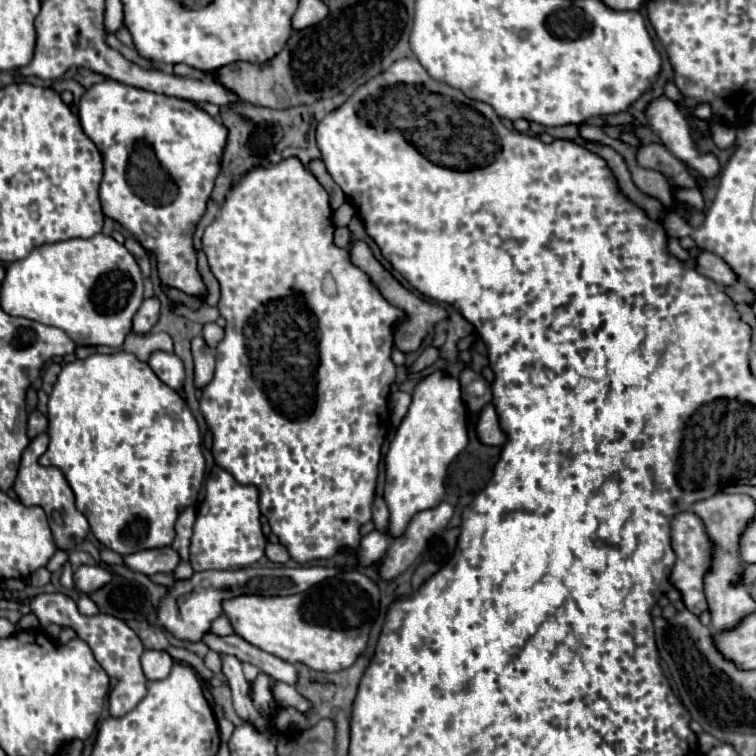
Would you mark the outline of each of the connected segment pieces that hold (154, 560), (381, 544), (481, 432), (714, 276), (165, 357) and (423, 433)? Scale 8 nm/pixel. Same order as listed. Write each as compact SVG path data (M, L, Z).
M165 546L165 548L155 548L155 550L139 550L135 554L127 554L123 556L123 564L133 570L133 572L141 572L147 576L159 574L159 572L173 572L179 564L179 554Z
M373 528L371 532L367 532L367 536L361 538L361 548L355 554L361 564L371 564L383 556L387 546L389 546L389 538L377 528Z
M487 404L479 414L477 438L487 446L503 446L507 440L499 428L499 420L497 420L497 412L493 404Z
M701 252L697 256L697 270L721 286L733 286L739 280L737 274L731 270L731 266L727 266L723 258L711 252Z
M153 352L147 364L173 390L179 390L183 386L183 382L185 382L185 370L183 370L183 362L181 362L181 358L177 354Z
M433 372L415 386L409 412L397 428L397 436L385 456L383 498L389 508L387 534L391 538L399 538L417 512L439 506L445 494L443 478L447 474L447 466L465 446L467 424L461 384L457 378L449 378L443 372Z

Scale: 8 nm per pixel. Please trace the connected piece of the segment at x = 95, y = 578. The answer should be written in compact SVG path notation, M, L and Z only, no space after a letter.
M81 566L75 574L73 574L73 582L75 588L83 594L93 594L95 590L99 590L101 586L105 586L111 580L111 574L101 568L101 566Z

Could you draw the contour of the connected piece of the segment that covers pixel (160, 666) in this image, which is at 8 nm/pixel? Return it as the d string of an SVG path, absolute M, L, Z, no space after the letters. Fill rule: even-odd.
M145 650L141 656L141 666L147 680L163 680L171 672L173 660L167 652L161 650Z

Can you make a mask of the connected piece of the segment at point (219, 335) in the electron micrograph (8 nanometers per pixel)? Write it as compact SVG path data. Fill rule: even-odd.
M215 322L205 324L205 326L203 326L203 338L205 338L205 342L207 342L211 348L215 348L215 346L223 340L223 328L217 326Z

